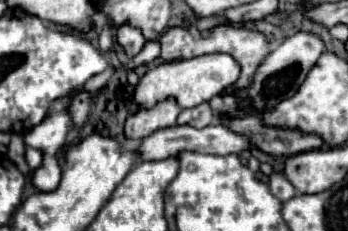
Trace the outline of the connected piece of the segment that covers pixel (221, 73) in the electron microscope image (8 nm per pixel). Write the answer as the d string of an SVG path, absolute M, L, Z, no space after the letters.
M206 54L190 60L168 62L148 70L140 78L132 94L132 104L138 108L150 108L166 98L174 98L180 108L194 108L202 100L210 100L218 96L224 88L234 84L238 80L238 74L240 74L238 64L234 62L234 58L230 58L230 54Z

